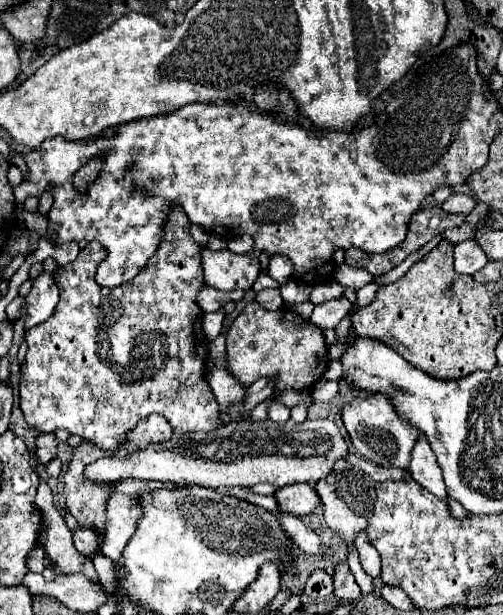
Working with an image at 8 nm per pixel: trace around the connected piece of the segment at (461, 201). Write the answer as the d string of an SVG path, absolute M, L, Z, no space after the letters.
M451 194L443 204L441 208L449 214L469 214L473 208L475 208L475 200L473 196L467 196L467 194Z

